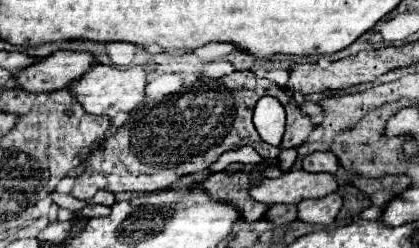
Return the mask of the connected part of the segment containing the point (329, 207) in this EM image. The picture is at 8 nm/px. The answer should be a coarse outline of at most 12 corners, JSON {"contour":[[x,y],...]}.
{"contour":[[342,197],[298,203],[298,219],[330,225],[342,207]]}

